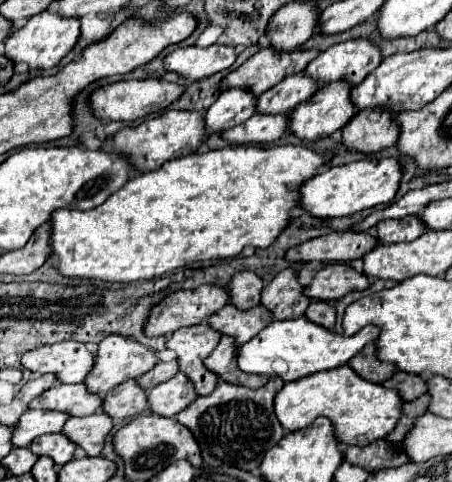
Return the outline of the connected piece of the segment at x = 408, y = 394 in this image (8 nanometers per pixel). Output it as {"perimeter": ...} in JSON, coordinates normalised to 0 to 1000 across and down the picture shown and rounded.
{"perimeter":[[[872,774],[858,790],[845,795],[858,807],[876,807],[889,832],[912,832],[942,815],[942,790],[934,782],[916,782],[907,774]]]}

